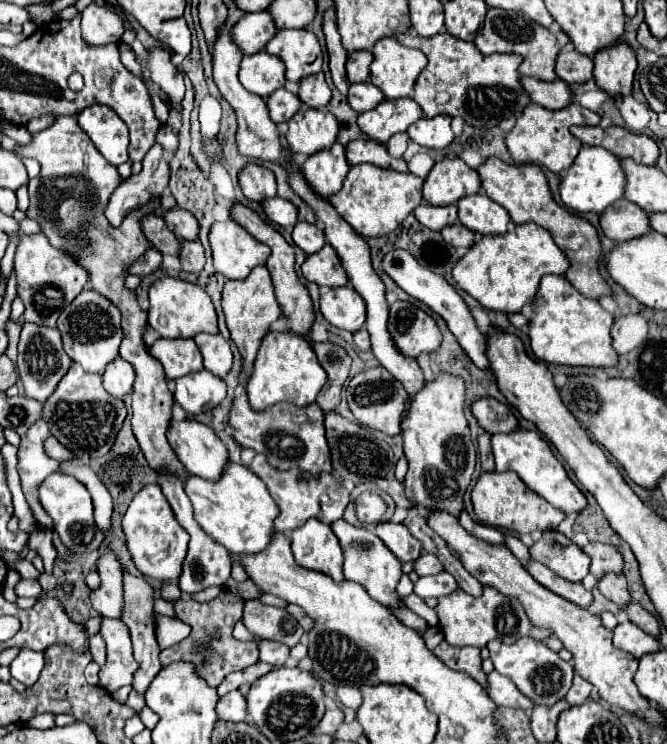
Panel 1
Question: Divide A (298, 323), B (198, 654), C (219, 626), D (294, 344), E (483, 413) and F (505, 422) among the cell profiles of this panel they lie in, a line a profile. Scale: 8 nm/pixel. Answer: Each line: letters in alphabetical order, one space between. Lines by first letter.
A
B C
D
E F

